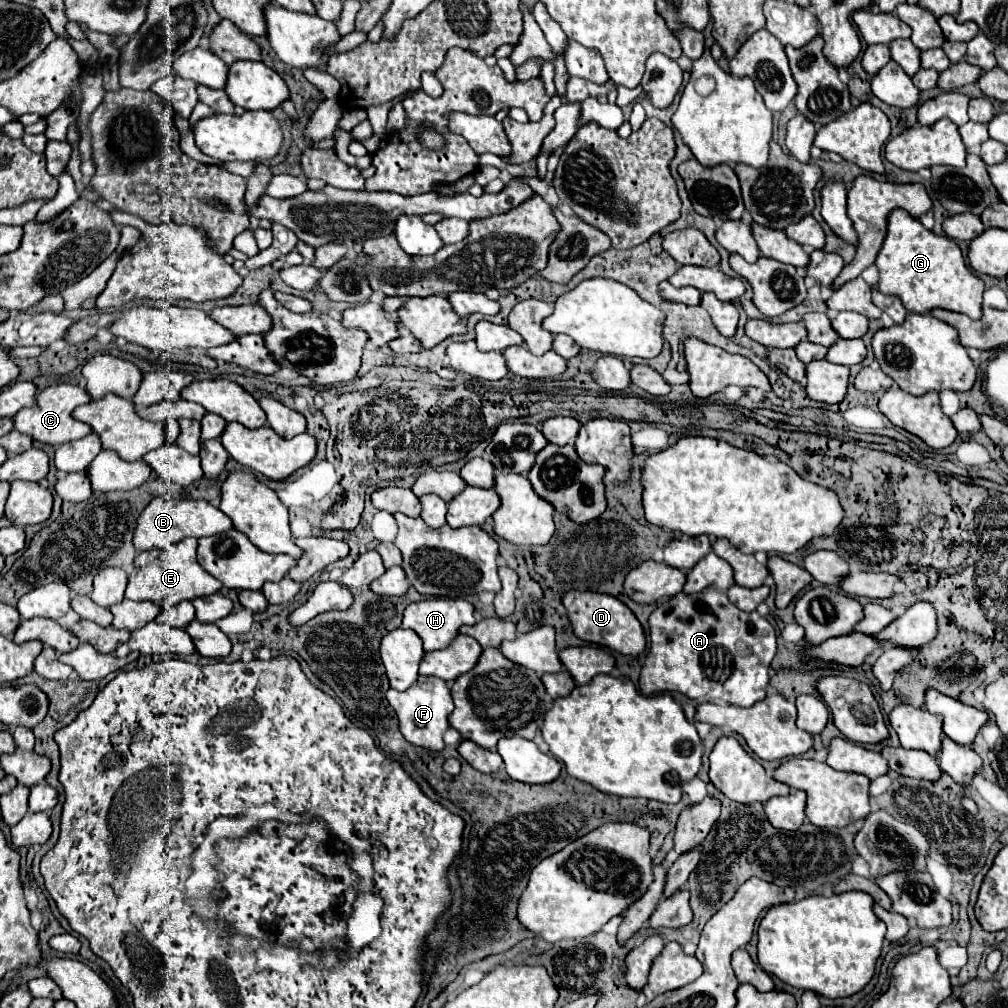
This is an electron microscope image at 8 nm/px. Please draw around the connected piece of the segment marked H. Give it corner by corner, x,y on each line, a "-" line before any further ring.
431,598
431,600
421,600
421,602
411,602
405,608
403,614
403,628
411,628
419,634
419,638
423,640
423,648
425,652
431,650
441,650
445,646
449,646
455,636
459,634
459,628
465,624
475,624
475,606
467,600
461,598

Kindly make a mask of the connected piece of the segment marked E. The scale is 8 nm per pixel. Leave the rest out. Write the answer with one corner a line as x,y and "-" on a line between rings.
185,538
165,550
145,550
135,558
135,570
129,576
125,598
129,600
151,600
159,604
179,604
181,600
193,600
209,596
221,590
221,582
209,576
201,564
197,564
197,540

